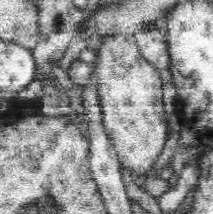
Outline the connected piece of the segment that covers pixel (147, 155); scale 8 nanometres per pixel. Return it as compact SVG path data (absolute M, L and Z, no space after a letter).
M111 35L102 43L97 56L97 67L94 76L98 83L98 92L101 95L104 125L108 137L115 147L117 158L122 168L131 174L148 176L154 162L164 154L164 148L169 134L169 116L164 110L162 101L162 78L160 69L156 68L141 52L131 35Z

